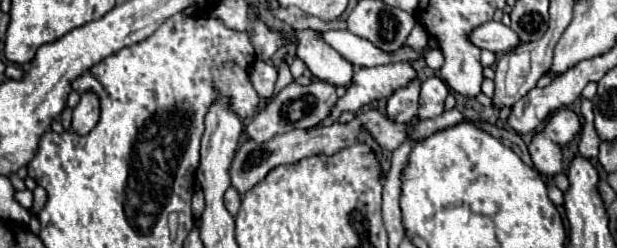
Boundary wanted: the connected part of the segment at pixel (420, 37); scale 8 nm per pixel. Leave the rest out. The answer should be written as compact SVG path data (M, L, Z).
M417 23L407 38L405 44L415 48L415 50L422 50L427 45L427 43L428 34L425 29Z

